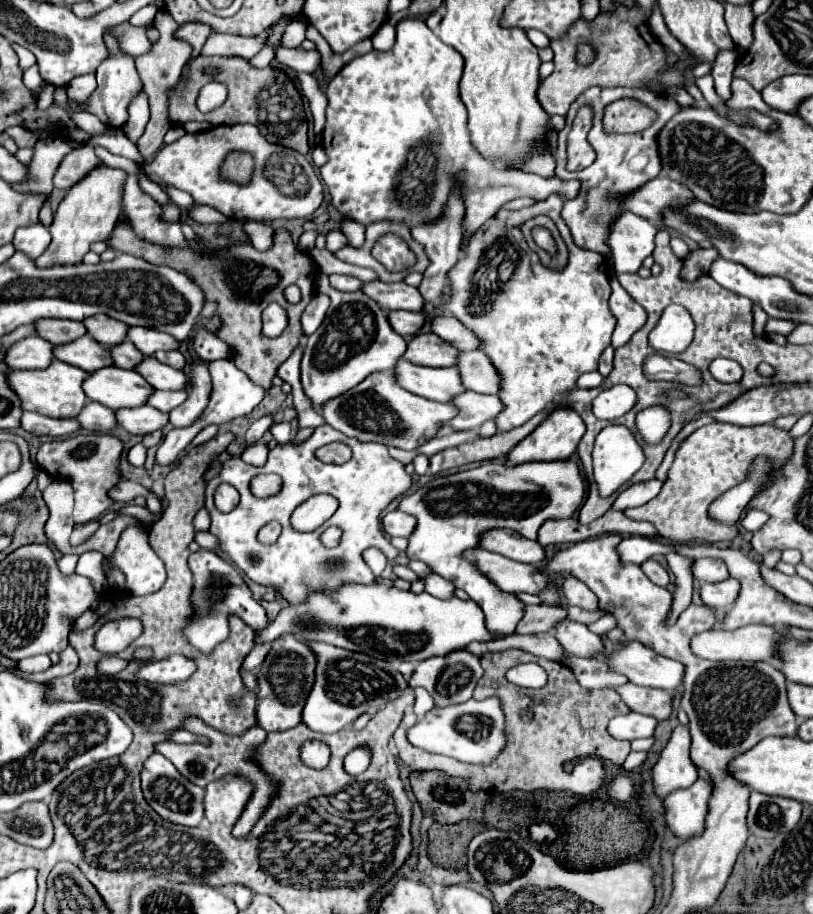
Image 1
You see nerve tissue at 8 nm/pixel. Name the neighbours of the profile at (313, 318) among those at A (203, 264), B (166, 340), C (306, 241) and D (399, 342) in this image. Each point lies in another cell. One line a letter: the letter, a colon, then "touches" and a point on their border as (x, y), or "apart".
A: touches (301, 315)
B: apart
C: apart
D: touches (325, 313)

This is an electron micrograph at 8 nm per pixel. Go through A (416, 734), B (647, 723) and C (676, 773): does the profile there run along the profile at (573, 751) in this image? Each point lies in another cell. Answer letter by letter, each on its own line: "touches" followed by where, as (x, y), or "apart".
A: touches (465, 761)
B: touches (610, 732)
C: apart

